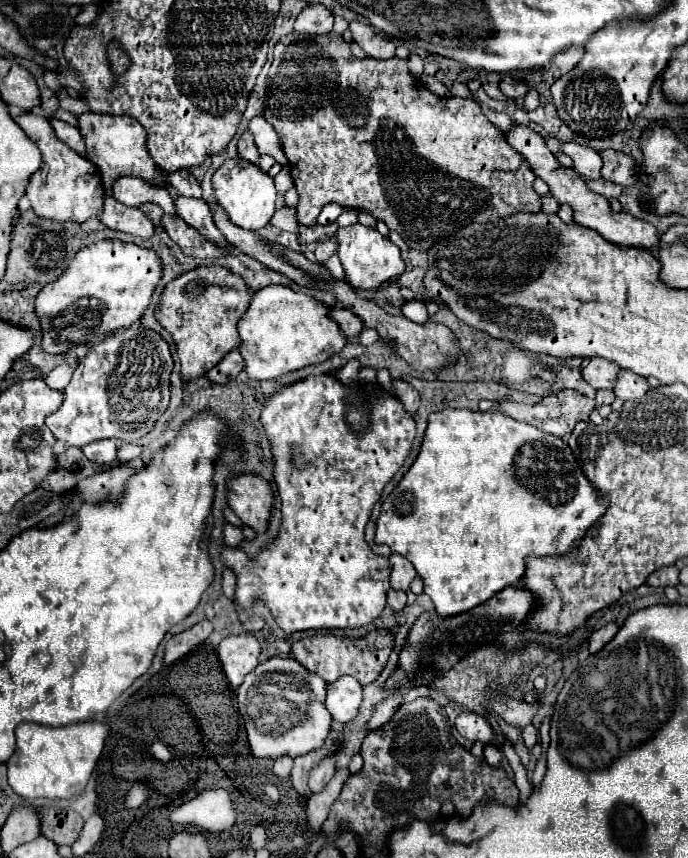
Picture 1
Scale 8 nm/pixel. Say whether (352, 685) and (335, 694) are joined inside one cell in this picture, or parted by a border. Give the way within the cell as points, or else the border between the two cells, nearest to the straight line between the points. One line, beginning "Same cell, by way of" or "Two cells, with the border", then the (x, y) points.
Same cell, by way of (341, 687)

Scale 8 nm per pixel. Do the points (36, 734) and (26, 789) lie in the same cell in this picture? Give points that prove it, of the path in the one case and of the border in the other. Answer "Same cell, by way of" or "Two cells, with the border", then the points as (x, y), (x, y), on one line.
Same cell, by way of (35, 757)

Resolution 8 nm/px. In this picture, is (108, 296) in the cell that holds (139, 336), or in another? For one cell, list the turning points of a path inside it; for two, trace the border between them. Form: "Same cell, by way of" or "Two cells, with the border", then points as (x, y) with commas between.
Two cells, with the border (89, 346), (98, 344), (109, 334), (117, 333), (119, 330), (130, 328), (131, 326), (137, 326), (140, 323)

